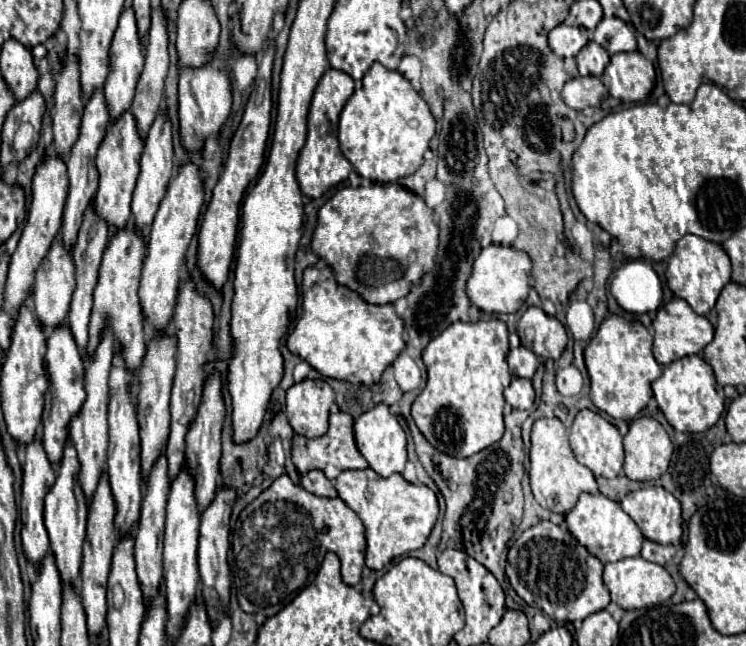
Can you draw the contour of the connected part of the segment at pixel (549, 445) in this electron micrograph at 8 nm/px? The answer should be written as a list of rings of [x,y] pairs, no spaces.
[[[540,418],[532,426],[532,448],[530,448],[530,486],[534,492],[534,498],[538,504],[546,510],[566,514],[576,504],[578,496],[582,492],[596,494],[598,484],[594,480],[594,474],[582,466],[568,444],[566,428],[558,418]]]

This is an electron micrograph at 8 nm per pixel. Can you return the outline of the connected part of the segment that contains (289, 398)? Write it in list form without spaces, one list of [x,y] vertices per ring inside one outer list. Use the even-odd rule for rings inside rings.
[[[302,380],[286,392],[286,416],[294,432],[316,438],[328,432],[328,414],[334,390],[322,380]]]

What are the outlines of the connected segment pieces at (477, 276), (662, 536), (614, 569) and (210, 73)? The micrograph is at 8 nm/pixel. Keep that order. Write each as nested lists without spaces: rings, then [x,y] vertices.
[[[490,244],[482,248],[480,256],[474,260],[472,274],[466,284],[468,298],[472,300],[474,306],[478,306],[484,312],[494,312],[494,314],[518,312],[528,298],[530,270],[532,270],[532,260],[526,252],[516,250],[512,246]]]
[[[650,486],[630,492],[622,502],[622,510],[636,522],[642,534],[658,544],[678,546],[682,540],[680,502],[662,486]]]
[[[642,556],[624,558],[618,562],[608,562],[604,566],[604,584],[612,594],[612,602],[616,602],[624,610],[638,610],[638,608],[662,604],[662,602],[670,600],[670,596],[676,590],[672,576],[660,564],[648,562]]]
[[[210,64],[204,68],[182,68],[178,82],[178,122],[180,122],[180,144],[186,152],[198,152],[210,136],[216,136],[224,126],[232,106],[230,78],[226,68],[214,70]]]

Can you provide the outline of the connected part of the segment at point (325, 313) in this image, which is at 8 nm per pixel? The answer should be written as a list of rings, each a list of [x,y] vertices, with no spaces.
[[[330,266],[304,270],[302,296],[302,318],[288,336],[286,346],[322,376],[372,386],[404,350],[404,324],[394,306],[368,304],[358,292],[338,284]]]

